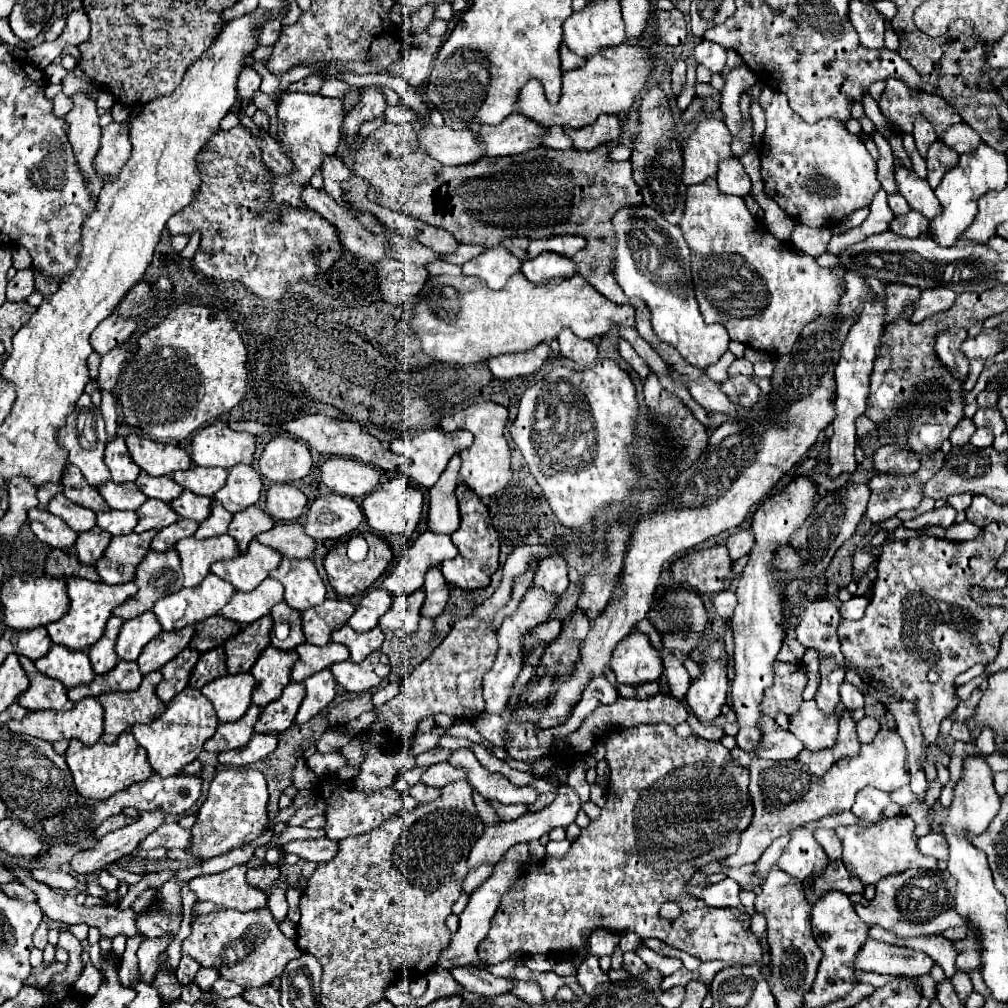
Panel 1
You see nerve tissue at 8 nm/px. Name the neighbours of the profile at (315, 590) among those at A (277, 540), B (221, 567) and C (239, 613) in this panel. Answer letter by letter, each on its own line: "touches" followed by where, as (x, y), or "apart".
A: touches (295, 558)
B: touches (275, 567)
C: touches (281, 584)

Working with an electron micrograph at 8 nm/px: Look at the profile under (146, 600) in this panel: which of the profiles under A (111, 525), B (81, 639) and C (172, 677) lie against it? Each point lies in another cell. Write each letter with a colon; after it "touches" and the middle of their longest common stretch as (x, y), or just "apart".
A: apart
B: touches (128, 598)
C: apart

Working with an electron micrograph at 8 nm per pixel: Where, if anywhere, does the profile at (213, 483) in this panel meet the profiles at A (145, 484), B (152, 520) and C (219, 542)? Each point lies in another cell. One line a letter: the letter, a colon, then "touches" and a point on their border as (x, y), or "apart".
A: touches (177, 483)
B: apart
C: apart

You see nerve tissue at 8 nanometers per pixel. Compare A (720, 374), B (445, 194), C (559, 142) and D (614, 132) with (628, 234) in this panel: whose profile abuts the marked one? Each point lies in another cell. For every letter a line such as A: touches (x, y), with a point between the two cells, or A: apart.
A: touches (716, 362)
B: touches (639, 297)
C: apart
D: apart

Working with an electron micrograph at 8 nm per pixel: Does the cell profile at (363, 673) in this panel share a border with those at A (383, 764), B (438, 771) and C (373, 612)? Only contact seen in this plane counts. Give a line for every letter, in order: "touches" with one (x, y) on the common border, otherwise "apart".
A: apart
B: apart
C: apart

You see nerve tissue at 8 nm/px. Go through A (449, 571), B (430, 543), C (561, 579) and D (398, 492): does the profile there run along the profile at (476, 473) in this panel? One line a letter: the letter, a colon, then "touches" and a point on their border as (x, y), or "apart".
A: touches (473, 490)
B: apart
C: apart
D: apart

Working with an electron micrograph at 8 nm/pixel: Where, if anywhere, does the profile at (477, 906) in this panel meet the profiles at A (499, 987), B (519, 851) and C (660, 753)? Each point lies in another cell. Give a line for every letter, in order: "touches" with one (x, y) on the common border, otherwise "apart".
A: touches (481, 969)
B: touches (512, 861)
C: touches (490, 924)

